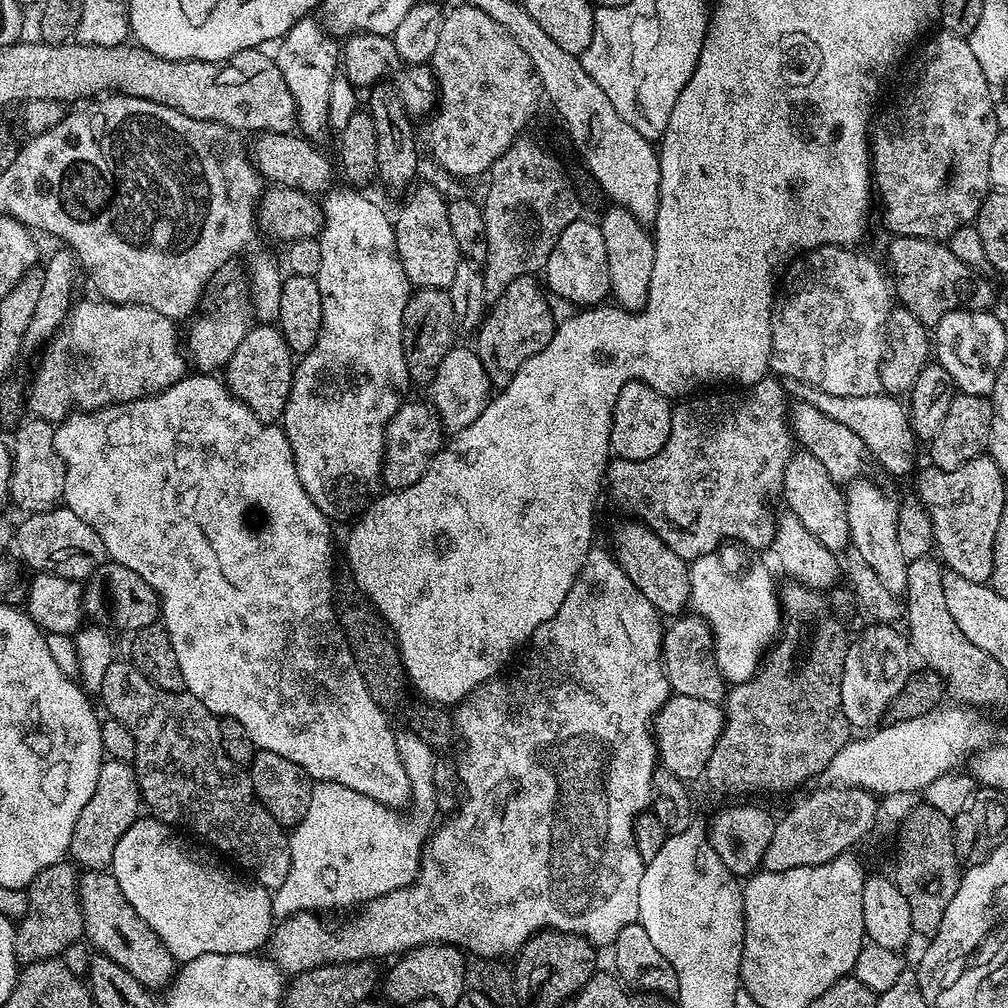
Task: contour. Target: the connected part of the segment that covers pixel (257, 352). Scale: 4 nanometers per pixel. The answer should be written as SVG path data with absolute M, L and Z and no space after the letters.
M260 322L249 328L246 338L242 338L234 358L222 376L228 389L244 403L264 424L276 424L283 417L284 407L292 389L294 353L286 346L286 338L279 327L272 322Z

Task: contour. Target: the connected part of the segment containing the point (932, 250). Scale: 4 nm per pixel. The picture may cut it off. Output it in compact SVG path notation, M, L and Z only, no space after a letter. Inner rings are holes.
M892 236L888 244L890 280L899 307L910 310L914 318L924 324L935 326L946 312L967 308L970 312L982 312L993 307L996 292L992 284L977 269L966 266L954 254L947 243L913 236Z

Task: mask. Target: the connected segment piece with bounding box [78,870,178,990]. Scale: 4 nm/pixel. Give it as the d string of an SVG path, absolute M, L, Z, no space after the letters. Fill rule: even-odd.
M85 871L80 878L78 894L84 915L84 936L87 943L99 955L118 962L122 970L130 970L130 974L134 974L134 978L138 978L144 988L167 989L178 971L178 961L172 957L170 950L166 950L162 938L158 938L158 934L154 934L154 930L150 930L150 926L146 926L146 922L138 918L134 906L126 902L126 894L122 894L122 886L118 886L111 871Z

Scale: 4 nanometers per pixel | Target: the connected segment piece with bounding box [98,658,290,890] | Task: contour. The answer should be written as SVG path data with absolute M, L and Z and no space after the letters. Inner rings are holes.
M117 659L106 670L106 678L102 678L102 686L98 699L111 719L122 722L130 734L134 734L136 747L136 781L140 787L140 798L145 809L148 808L153 817L161 820L173 830L193 832L197 841L205 840L213 844L224 856L229 856L236 864L245 868L243 871L255 883L263 888L275 890L286 882L286 874L290 874L290 850L288 836L270 814L266 814L266 806L258 802L254 794L252 777L241 765L230 762L226 758L226 750L222 750L222 734L220 720L198 698L187 692L167 692L154 682L150 682L127 659Z

